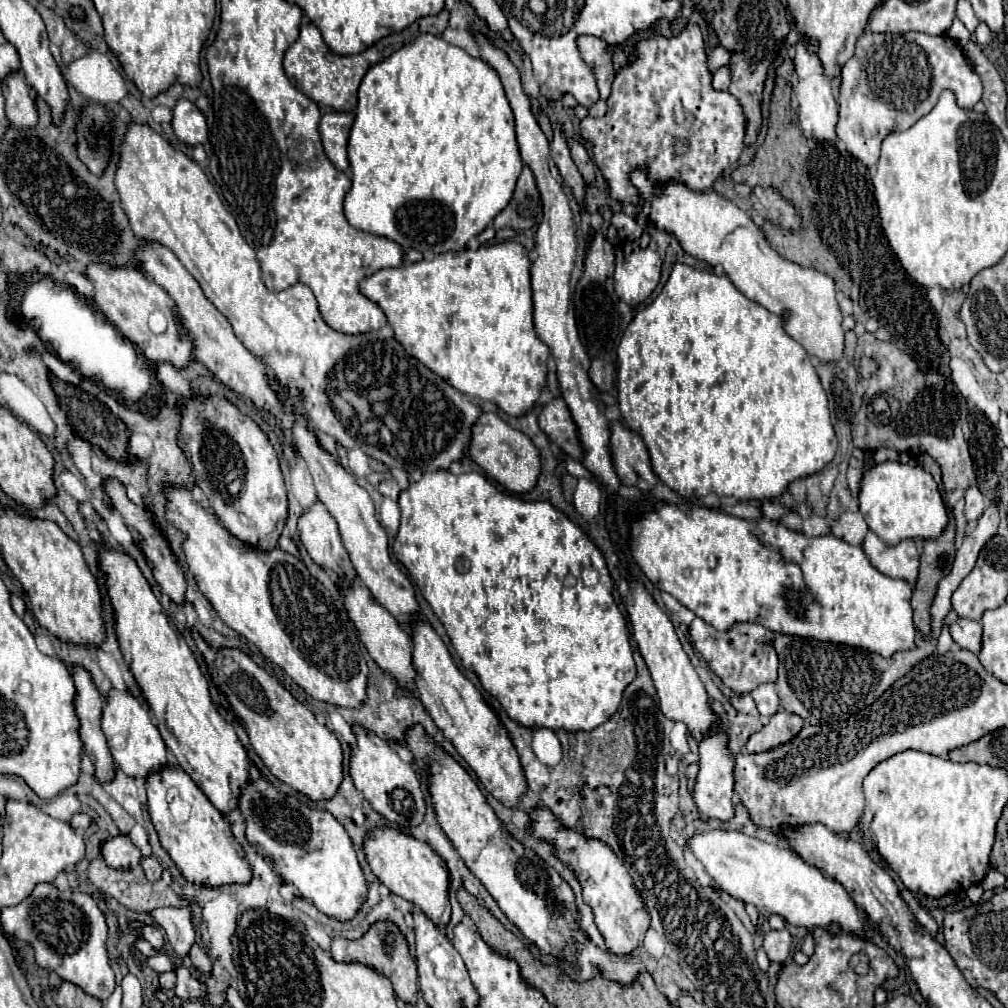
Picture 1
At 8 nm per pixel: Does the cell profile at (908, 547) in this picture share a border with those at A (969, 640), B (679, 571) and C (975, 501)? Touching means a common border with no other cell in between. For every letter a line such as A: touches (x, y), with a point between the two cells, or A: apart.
A: apart
B: touches (883, 572)
C: apart

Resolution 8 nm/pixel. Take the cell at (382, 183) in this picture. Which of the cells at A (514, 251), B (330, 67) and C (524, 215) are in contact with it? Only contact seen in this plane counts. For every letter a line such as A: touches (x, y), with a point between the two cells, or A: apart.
A: touches (445, 252)
B: touches (375, 64)
C: touches (511, 196)

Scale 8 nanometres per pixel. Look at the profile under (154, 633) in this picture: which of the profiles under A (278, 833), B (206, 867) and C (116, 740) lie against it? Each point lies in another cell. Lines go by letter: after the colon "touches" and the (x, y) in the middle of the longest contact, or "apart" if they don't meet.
A: touches (240, 794)
B: touches (202, 791)
C: touches (155, 724)

